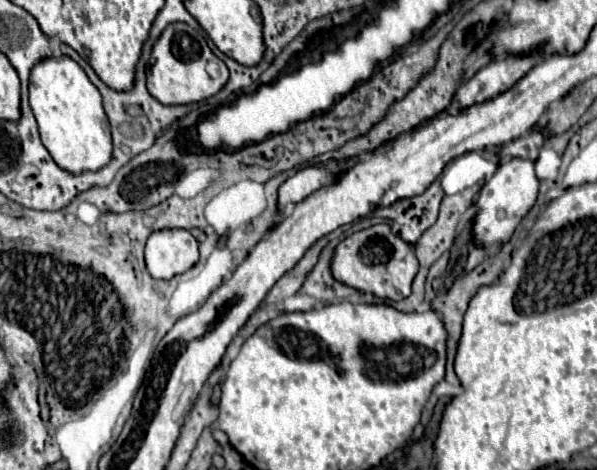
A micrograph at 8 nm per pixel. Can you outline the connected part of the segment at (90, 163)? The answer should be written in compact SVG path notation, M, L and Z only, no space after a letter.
M65 56L39 62L31 70L29 104L37 118L43 146L59 168L71 174L83 174L97 172L111 162L111 126L101 104L101 94L77 62Z

